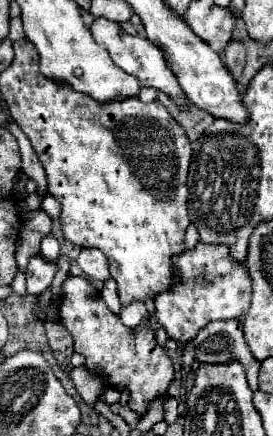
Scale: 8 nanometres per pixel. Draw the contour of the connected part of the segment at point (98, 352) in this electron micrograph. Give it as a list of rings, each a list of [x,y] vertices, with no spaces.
[[[84,276],[66,278],[66,282],[62,284],[58,314],[62,326],[74,338],[74,352],[82,354],[86,358],[86,366],[92,372],[104,376],[104,380],[112,388],[128,388],[128,406],[134,412],[142,414],[152,398],[166,394],[168,384],[174,378],[174,368],[166,350],[158,346],[150,320],[142,320],[142,324],[138,324],[136,328],[126,328],[120,316],[108,310],[100,292]]]

